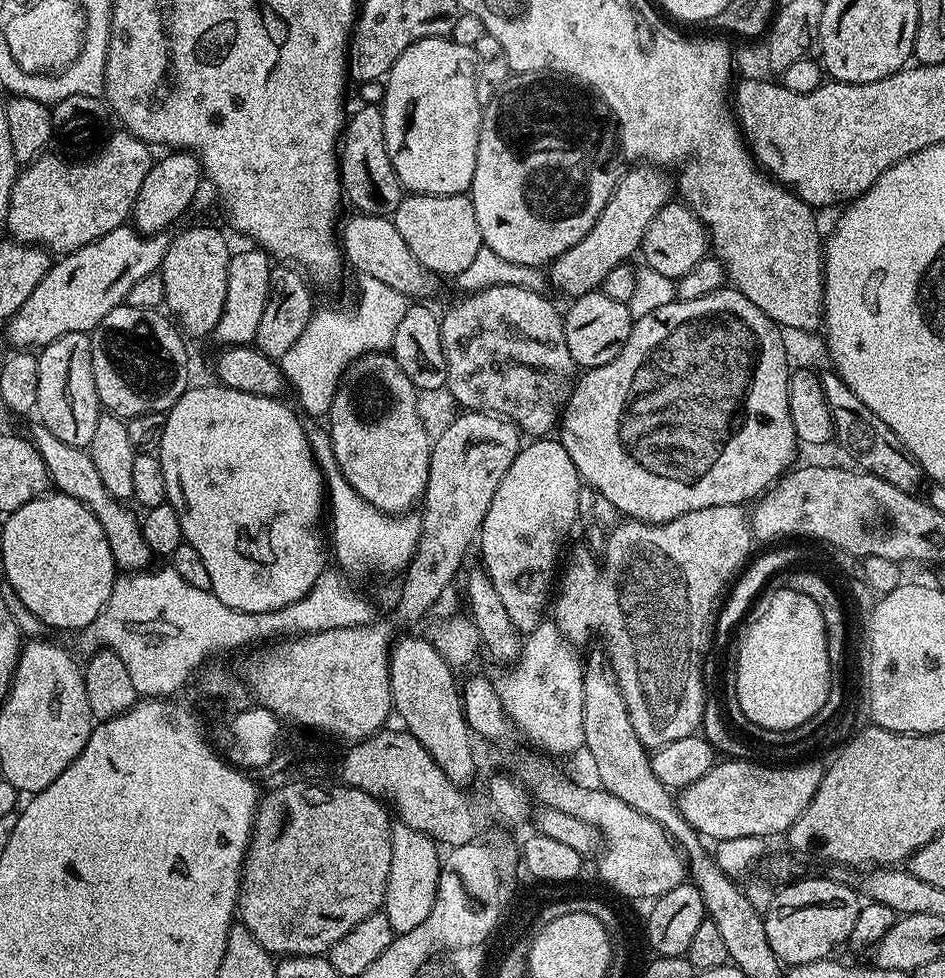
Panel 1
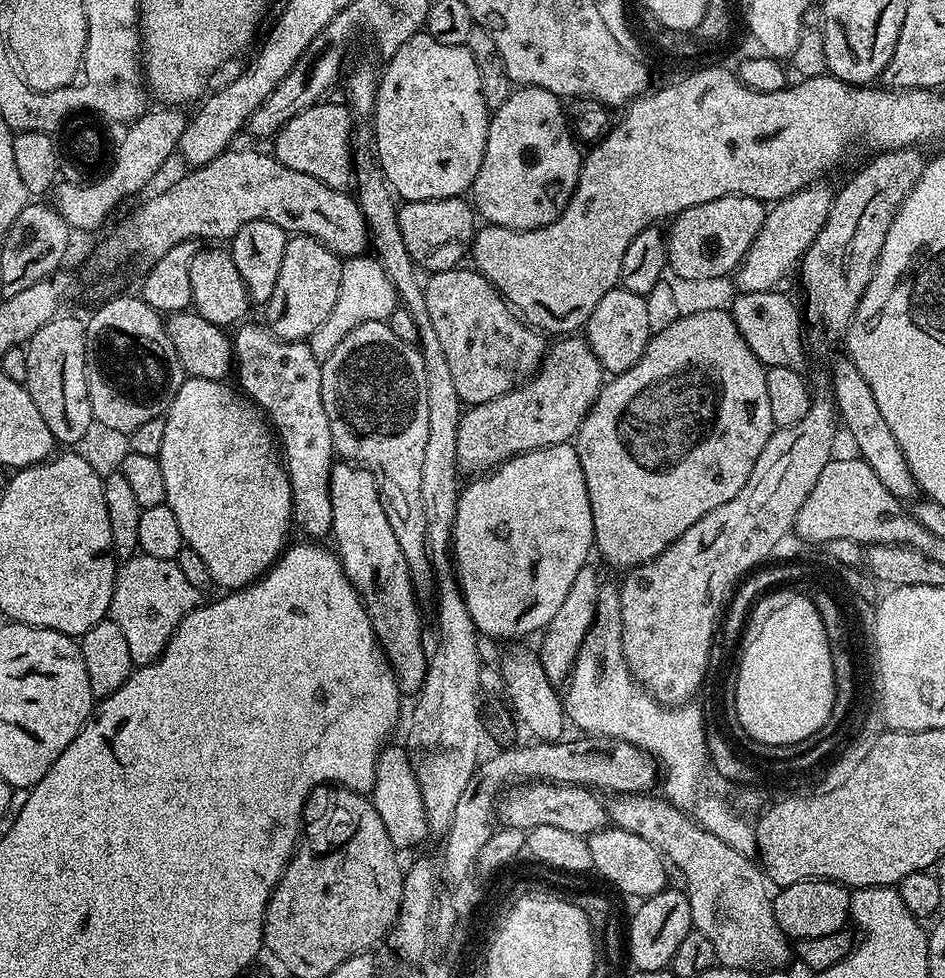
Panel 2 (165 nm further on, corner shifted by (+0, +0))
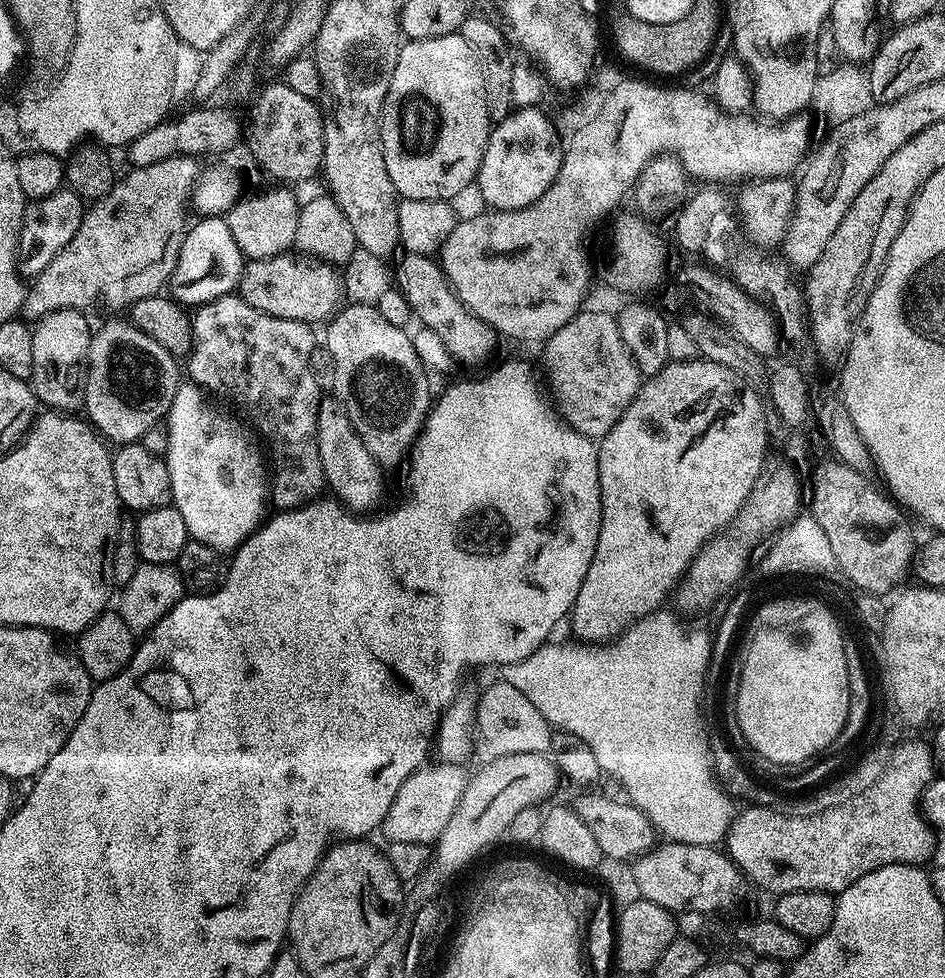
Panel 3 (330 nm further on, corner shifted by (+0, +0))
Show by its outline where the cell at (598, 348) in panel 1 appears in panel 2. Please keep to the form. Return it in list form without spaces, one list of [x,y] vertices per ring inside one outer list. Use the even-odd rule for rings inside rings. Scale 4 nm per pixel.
[[[621,286],[611,288],[591,312],[584,336],[609,375],[625,372],[638,362],[652,337],[645,297]]]

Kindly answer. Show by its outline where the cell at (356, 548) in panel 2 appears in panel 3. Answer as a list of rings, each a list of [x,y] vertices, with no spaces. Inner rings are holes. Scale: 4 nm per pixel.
[[[324,398],[320,401],[316,441],[318,454],[322,458],[324,479],[330,492],[332,488],[331,495],[353,514],[375,513],[379,509],[376,507],[380,504],[380,495],[384,492],[381,465],[376,463],[370,450],[362,446],[362,438],[358,438],[354,426],[350,426],[350,418],[346,418],[346,412],[334,398]]]

